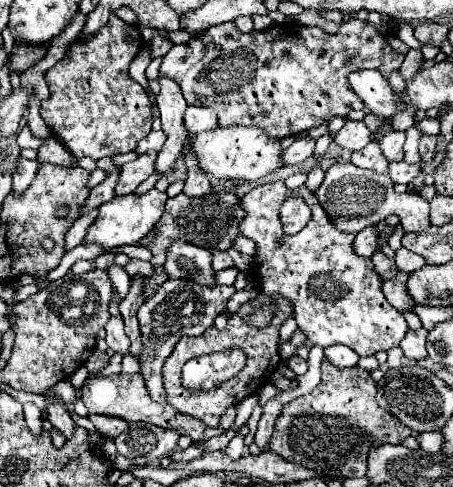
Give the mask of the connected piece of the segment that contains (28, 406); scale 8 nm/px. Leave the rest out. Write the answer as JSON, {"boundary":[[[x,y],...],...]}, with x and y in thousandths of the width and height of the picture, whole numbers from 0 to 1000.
{"boundary":[[[60,825],[51,832],[51,844],[60,877],[68,881],[73,893],[86,897],[91,885],[95,885],[95,877],[91,877],[91,844],[68,825]]]}

